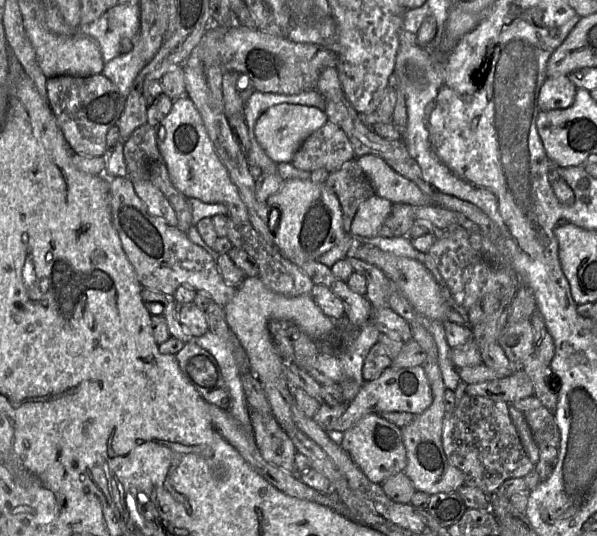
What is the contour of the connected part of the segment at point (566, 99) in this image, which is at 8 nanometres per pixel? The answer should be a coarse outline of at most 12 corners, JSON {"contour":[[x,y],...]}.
{"contour":[[567,76],[546,78],[539,110],[570,107],[576,89]]}

